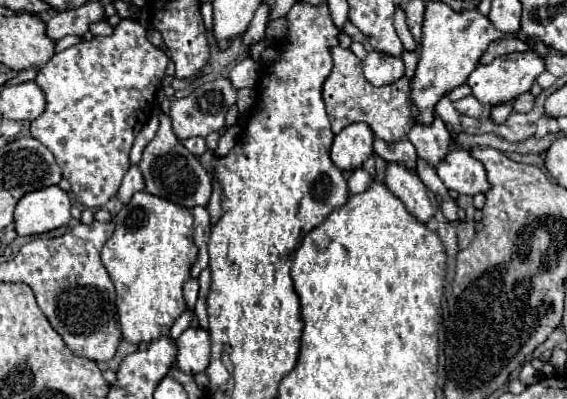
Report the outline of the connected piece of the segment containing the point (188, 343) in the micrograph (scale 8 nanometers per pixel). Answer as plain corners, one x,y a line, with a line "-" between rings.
189,327
177,339
177,363
185,373
201,373
209,365
209,333
201,327

